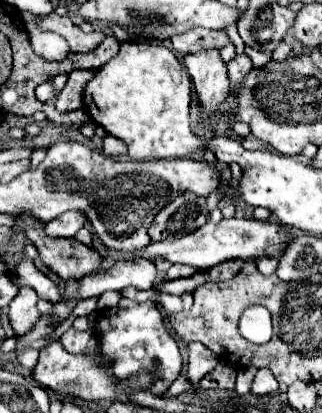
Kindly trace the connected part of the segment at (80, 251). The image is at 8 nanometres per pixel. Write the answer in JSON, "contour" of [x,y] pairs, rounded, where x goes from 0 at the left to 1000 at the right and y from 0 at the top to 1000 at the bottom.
{"contour":[[[62,516],[62,550],[81,574],[112,593],[130,637],[161,651],[186,676],[255,676],[292,656],[304,656],[317,627],[286,598],[248,588],[230,598],[230,579],[161,579],[137,564],[130,540],[87,516]]]}

